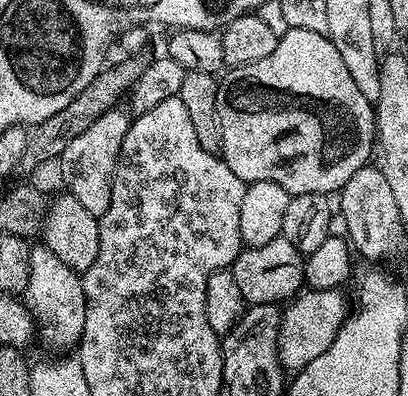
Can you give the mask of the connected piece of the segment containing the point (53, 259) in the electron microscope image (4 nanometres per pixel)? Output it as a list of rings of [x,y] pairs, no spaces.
[[[43,242],[30,247],[31,278],[23,293],[23,303],[33,314],[39,329],[39,340],[49,348],[69,348],[78,343],[85,329],[85,295],[83,294],[82,273],[76,272],[55,250]]]

